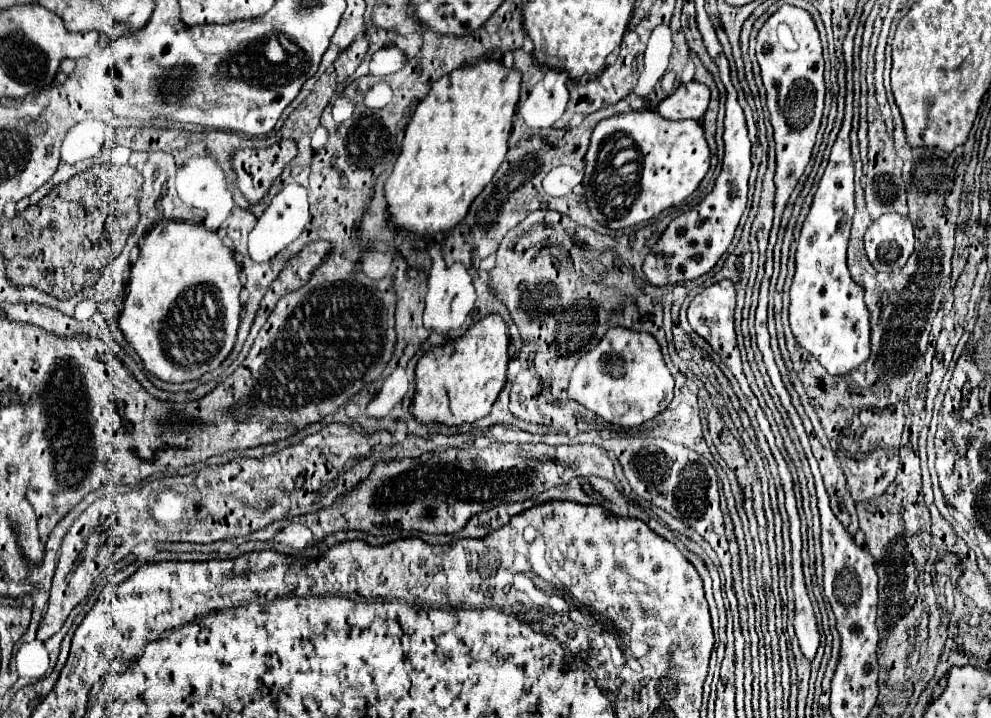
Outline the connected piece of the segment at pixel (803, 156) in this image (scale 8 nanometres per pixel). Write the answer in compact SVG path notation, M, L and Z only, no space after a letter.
M782 5L758 31L756 57L762 69L766 105L770 111L770 123L774 127L776 141L776 213L772 231L778 233L788 197L792 195L798 179L802 177L810 161L824 107L822 45L810 13L794 5Z

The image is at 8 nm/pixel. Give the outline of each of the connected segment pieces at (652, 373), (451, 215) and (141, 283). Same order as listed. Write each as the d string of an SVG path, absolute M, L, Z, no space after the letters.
M616 327L578 361L570 377L568 395L604 421L630 429L668 407L674 397L674 377L662 359L658 341L650 333Z
M484 57L480 61L476 61L474 65L466 65L466 67L460 67L456 71L452 71L450 75L442 77L440 81L436 81L432 85L432 89L428 91L428 95L418 103L408 127L406 127L406 135L404 135L404 141L402 141L402 153L394 165L394 173L392 177L388 179L384 191L386 191L386 201L388 201L388 213L390 213L390 219L396 223L398 229L402 231L410 231L414 235L420 235L420 237L432 237L434 233L442 233L442 231L450 231L454 229L468 213L468 207L470 203L476 199L476 195L492 181L494 173L498 171L500 163L504 161L506 157L506 151L508 151L508 137L510 137L510 131L512 131L512 117L514 117L514 111L516 111L516 103L518 103L518 95L520 95L520 81L522 81L522 73L514 67L506 67L500 59L492 59L492 57Z
M160 223L140 241L140 259L132 265L120 329L152 375L170 383L200 379L204 373L214 371L236 343L242 311L240 291L240 267L234 261L234 251L222 243L216 231L202 223Z

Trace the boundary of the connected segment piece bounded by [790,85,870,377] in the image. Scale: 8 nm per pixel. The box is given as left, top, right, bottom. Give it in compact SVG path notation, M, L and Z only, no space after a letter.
M846 85L846 115L838 139L832 147L828 167L820 179L810 213L802 225L796 253L796 275L790 289L790 327L792 333L810 355L834 377L852 375L870 357L870 311L864 303L864 287L854 283L846 265L846 247L854 215L854 165L850 159L850 129L852 129L852 85Z

